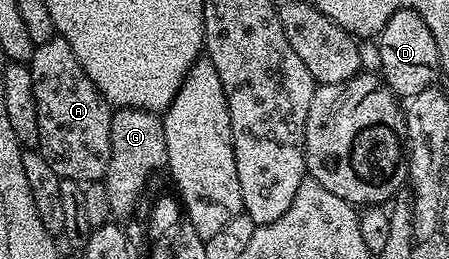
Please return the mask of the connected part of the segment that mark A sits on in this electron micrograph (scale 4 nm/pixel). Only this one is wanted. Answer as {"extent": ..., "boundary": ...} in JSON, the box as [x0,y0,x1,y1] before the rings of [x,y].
{"extent":[29,34,112,185],"boundary":[[[57,34],[49,42],[38,45],[29,67],[36,96],[38,152],[53,166],[60,180],[72,180],[81,185],[102,181],[111,153],[112,105],[99,93],[89,74],[81,70],[73,46],[69,46],[63,36]]]}

